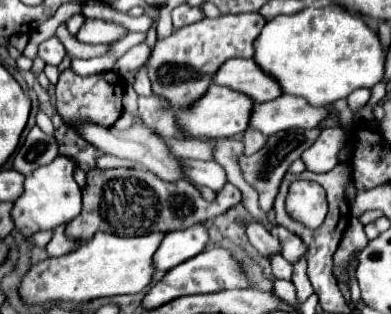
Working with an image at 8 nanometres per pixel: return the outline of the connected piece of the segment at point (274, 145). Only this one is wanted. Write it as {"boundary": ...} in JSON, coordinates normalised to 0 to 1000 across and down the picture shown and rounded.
{"boundary":[[[744,411],[744,417],[724,417],[724,424],[703,424],[693,436],[683,436],[683,455],[673,475],[662,475],[657,487],[647,494],[611,494],[611,532],[621,545],[621,564],[627,576],[662,615],[662,653],[673,672],[688,672],[698,659],[698,640],[714,615],[714,589],[719,589],[719,570],[724,557],[734,551],[739,525],[770,500],[770,487],[780,475],[790,475],[806,443],[816,436],[821,411],[795,411],[795,417],[780,417],[780,411]]]}

